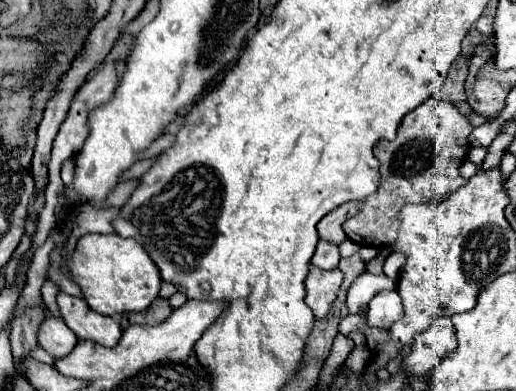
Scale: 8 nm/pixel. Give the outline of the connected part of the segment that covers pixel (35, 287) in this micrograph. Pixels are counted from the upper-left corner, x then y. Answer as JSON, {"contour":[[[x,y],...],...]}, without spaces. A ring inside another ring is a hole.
{"contour":[[[50,236],[43,245],[35,251],[35,259],[32,260],[30,268],[27,272],[27,282],[25,293],[23,293],[23,301],[35,301],[37,297],[41,297],[41,288],[46,280],[47,261],[49,261],[49,253],[53,251],[55,244]]]}

